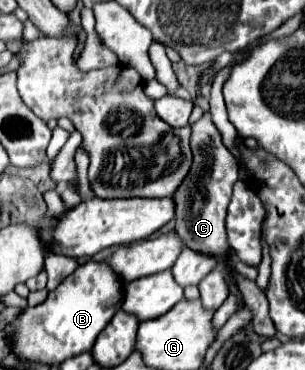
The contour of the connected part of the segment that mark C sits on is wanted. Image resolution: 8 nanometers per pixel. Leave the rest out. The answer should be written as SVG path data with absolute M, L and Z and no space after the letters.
M205 113L197 123L191 125L191 153L193 163L187 179L175 191L175 233L183 239L183 245L191 251L205 253L217 261L217 267L225 271L227 283L231 283L231 291L237 291L235 279L229 269L231 261L231 247L227 243L225 233L225 215L231 201L231 191L235 179L239 179L239 165L235 155L223 145L221 133L211 121L211 115Z

